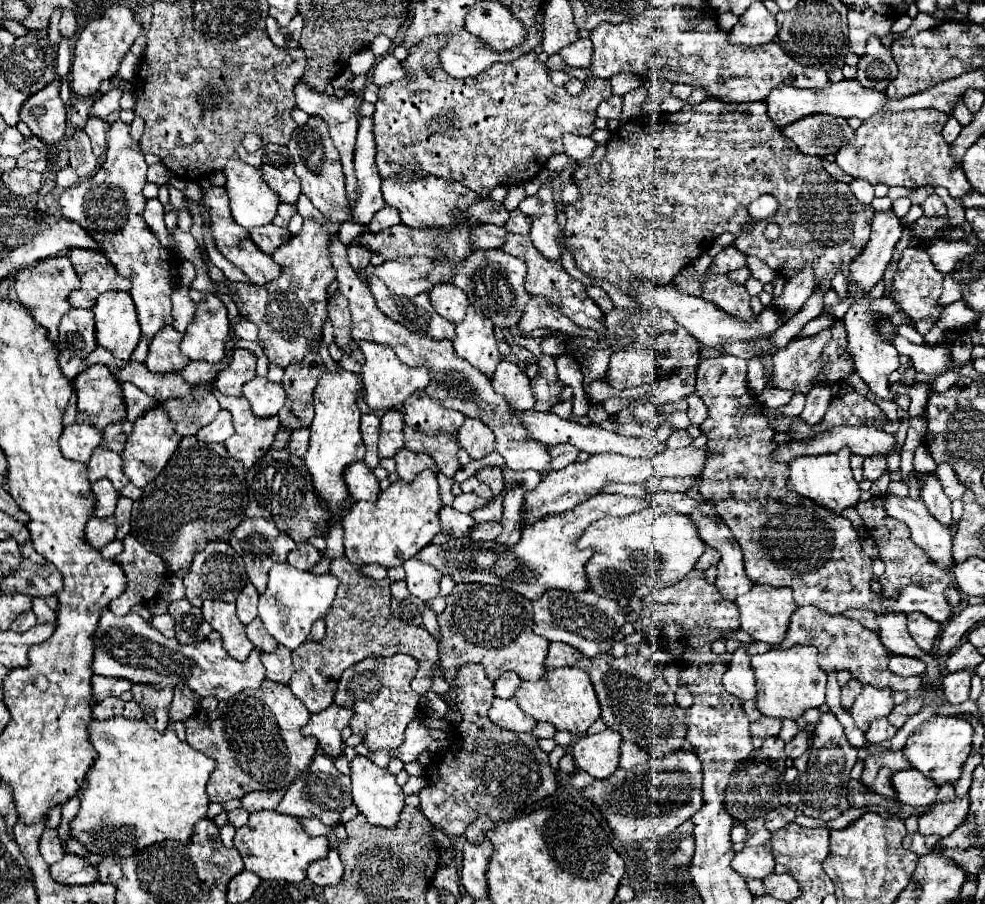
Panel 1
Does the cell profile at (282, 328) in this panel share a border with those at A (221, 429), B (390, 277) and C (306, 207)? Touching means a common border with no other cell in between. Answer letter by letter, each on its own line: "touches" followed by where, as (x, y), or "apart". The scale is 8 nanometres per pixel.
A: apart
B: apart
C: touches (315, 220)

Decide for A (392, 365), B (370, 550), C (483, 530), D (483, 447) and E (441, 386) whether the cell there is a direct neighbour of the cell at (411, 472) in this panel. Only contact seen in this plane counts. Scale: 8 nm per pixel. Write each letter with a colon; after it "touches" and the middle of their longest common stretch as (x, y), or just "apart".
A: apart
B: touches (417, 475)
C: apart
D: apart
E: apart

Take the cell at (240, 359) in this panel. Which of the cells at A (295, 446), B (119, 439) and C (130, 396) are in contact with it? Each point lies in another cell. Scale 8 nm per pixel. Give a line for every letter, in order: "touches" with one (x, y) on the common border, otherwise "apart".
A: apart
B: apart
C: apart

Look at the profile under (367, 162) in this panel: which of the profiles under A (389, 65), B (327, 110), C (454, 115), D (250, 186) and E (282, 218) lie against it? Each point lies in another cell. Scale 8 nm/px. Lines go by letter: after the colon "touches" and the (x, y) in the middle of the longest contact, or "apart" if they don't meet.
A: apart
B: touches (353, 162)
C: touches (374, 149)
D: apart
E: apart

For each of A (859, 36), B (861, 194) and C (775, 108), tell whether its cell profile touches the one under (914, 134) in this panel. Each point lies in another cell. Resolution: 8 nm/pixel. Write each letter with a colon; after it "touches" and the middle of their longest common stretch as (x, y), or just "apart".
A: apart
B: touches (865, 179)
C: touches (874, 114)

